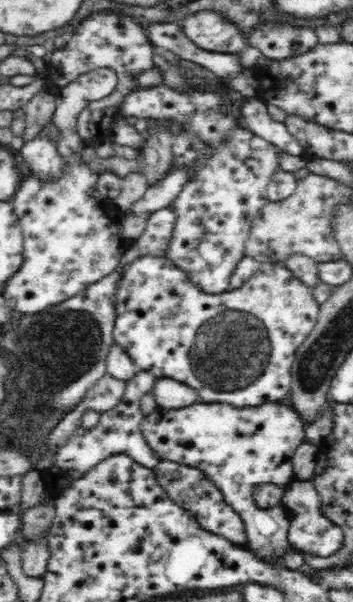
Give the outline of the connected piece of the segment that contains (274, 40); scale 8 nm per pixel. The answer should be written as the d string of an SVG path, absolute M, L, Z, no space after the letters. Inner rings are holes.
M258 25L249 37L249 46L258 47L262 55L272 60L295 58L318 46L314 31L290 25Z

